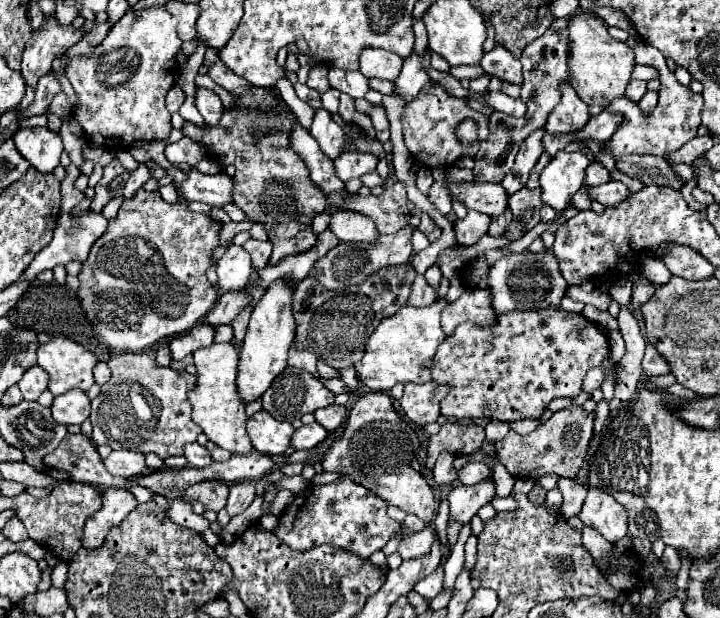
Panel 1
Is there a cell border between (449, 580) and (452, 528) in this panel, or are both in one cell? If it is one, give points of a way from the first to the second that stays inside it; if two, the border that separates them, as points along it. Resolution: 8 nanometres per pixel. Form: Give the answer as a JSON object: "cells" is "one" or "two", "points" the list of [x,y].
{"cells":"two","points":[[448,555],[451,554],[451,552],[453,551],[453,547],[455,547],[455,544],[459,539],[459,534],[463,525]]}

